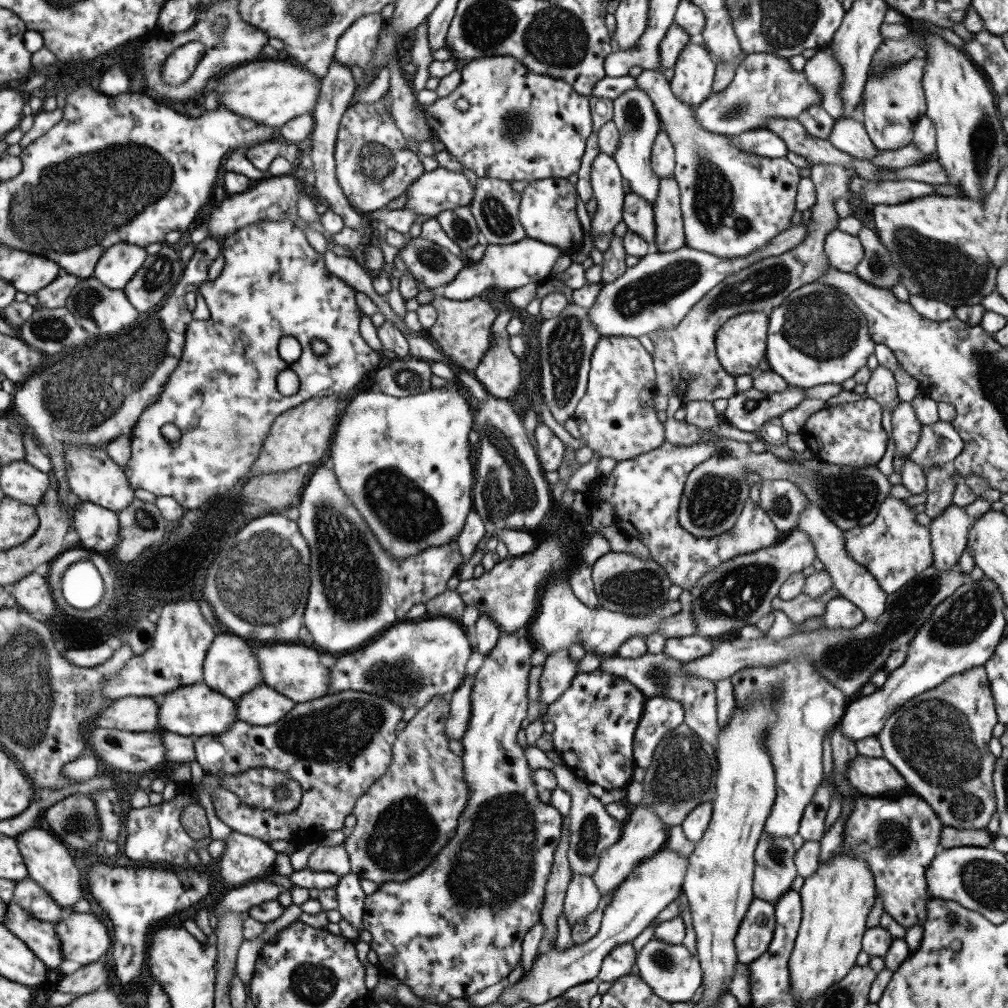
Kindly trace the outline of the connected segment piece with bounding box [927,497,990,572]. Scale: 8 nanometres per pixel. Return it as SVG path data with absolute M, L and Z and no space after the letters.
M976 498L966 507L949 504L939 517L935 517L927 526L933 564L932 570L949 571L955 567L967 547L967 534L973 522L990 510L990 502Z

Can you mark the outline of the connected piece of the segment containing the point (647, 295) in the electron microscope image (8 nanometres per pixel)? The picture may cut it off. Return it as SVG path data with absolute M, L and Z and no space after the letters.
M810 219L805 226L797 225L776 234L762 249L754 250L743 258L721 258L683 245L671 252L653 249L638 262L623 271L612 283L604 283L598 290L595 303L586 310L588 319L601 337L643 336L658 328L673 328L686 315L701 296L719 284L726 276L735 274L764 258L779 256L804 239Z

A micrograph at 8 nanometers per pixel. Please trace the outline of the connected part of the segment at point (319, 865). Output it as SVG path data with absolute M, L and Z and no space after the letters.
M319 844L306 859L308 869L317 872L329 871L338 877L350 872L350 864L344 844L327 846Z

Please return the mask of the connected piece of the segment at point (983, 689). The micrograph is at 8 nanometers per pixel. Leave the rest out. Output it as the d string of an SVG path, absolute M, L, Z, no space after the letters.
M982 666L946 678L931 690L926 690L896 708L876 734L883 758L895 767L908 789L919 794L931 807L943 826L963 829L985 829L995 814L995 793L992 772L996 759L988 749L991 728L998 720L989 683Z

